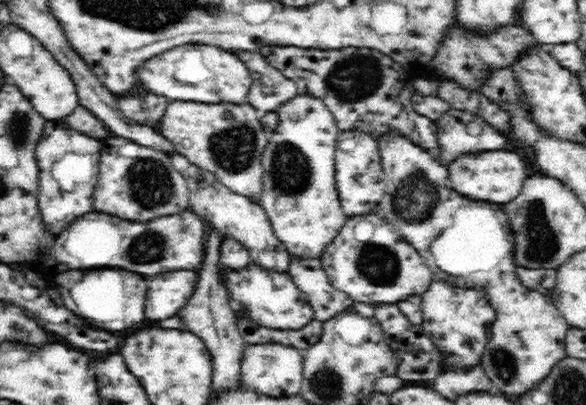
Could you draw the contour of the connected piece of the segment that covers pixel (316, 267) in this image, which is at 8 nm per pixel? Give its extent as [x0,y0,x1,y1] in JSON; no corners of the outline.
[287,251,353,322]

